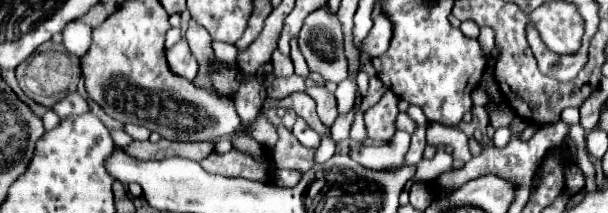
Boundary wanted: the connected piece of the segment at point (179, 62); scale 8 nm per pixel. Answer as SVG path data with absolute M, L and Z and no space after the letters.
M180 40L174 48L170 48L170 52L166 54L166 60L176 76L186 78L186 80L194 80L194 76L198 72L198 62L192 56L192 52L188 50L186 40Z

